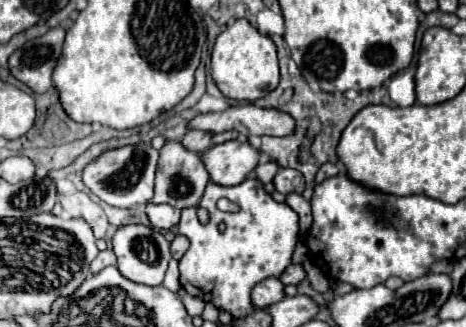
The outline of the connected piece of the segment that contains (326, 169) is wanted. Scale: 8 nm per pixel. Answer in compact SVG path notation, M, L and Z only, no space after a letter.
M323 164L319 168L315 176L314 184L319 184L319 182L323 182L325 178L335 176L337 172L339 172L339 168L337 168L337 164Z

